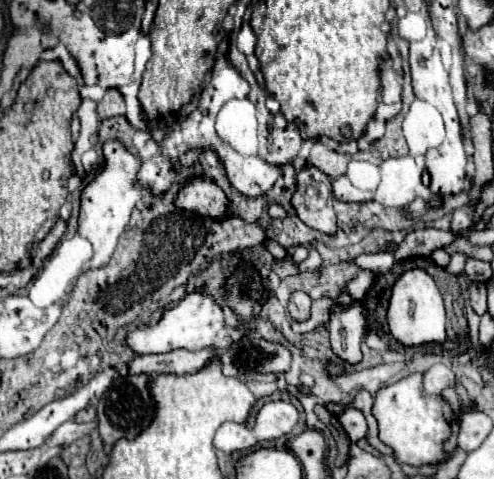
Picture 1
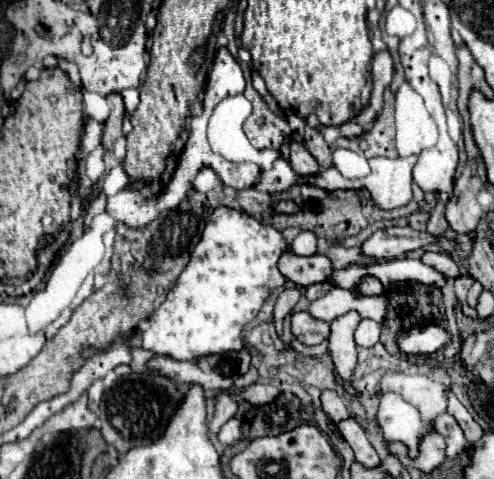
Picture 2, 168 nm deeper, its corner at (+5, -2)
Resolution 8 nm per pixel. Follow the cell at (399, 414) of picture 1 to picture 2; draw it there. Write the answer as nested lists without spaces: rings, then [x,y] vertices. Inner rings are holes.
[[[386,392],[380,396],[378,424],[382,428],[384,440],[402,442],[408,448],[408,456],[416,458],[420,454],[420,440],[434,430],[430,422],[420,418],[420,412],[412,408],[400,394]]]

